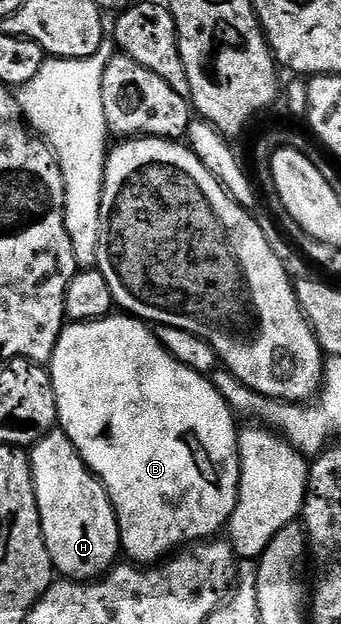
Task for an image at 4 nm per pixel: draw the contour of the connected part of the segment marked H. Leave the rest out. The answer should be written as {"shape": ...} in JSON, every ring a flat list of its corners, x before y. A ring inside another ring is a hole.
{"shape":[[61,429,49,431,29,448,28,458,44,541,48,545,55,572,75,581,93,581,105,575,119,558,117,555,120,555,122,538,118,532,114,506,110,504,102,482,94,477]]}

